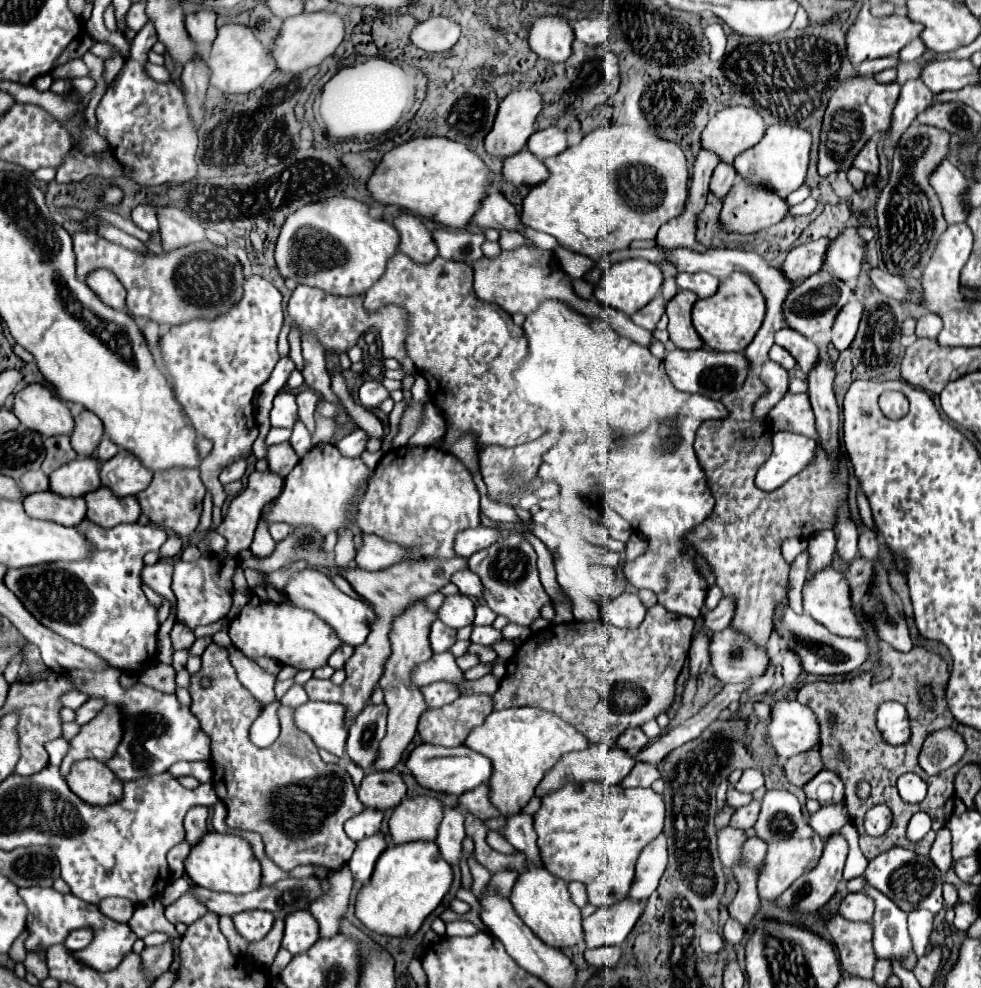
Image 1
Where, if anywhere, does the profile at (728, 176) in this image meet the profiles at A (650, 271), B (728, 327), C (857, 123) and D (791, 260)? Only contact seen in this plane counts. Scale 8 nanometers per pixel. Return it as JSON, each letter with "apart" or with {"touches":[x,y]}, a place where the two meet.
{"A":"apart","B":"apart","C":"apart","D":"apart"}

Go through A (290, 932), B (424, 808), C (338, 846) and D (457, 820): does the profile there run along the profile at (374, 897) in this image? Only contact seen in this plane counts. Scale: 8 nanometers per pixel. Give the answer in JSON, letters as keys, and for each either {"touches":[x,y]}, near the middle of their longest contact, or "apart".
{"A":"apart","B":{"touches":[414,841]},"C":"apart","D":{"touches":[441,855]}}

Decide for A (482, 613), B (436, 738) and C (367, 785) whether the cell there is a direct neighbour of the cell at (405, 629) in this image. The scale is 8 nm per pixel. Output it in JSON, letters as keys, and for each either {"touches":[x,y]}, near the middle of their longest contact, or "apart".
{"A":"apart","B":{"touches":[419,719]},"C":{"touches":[380,769]}}

